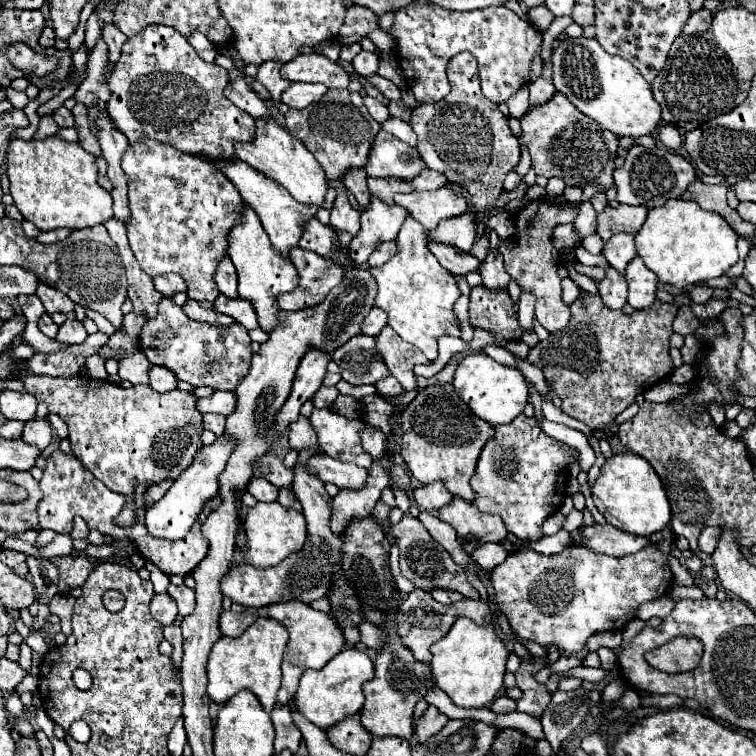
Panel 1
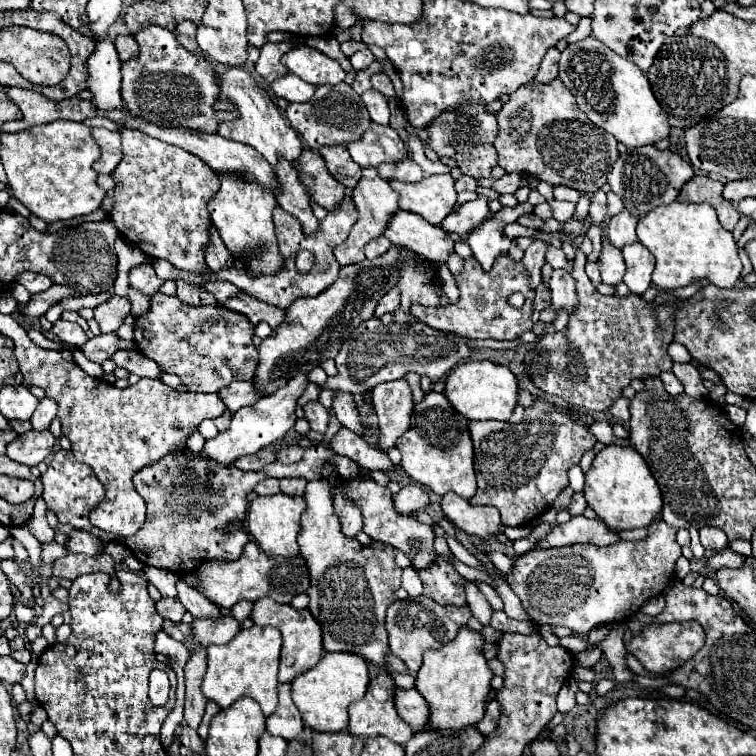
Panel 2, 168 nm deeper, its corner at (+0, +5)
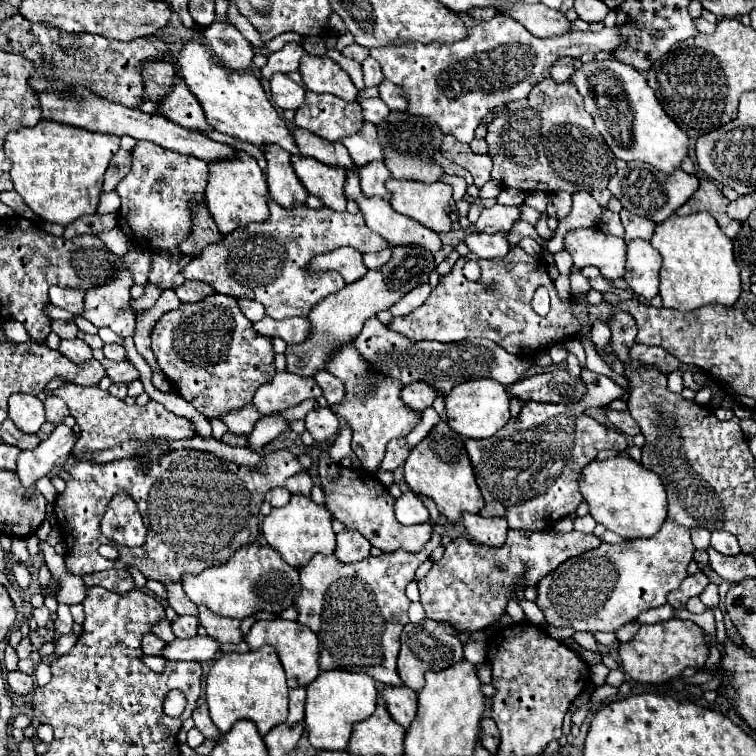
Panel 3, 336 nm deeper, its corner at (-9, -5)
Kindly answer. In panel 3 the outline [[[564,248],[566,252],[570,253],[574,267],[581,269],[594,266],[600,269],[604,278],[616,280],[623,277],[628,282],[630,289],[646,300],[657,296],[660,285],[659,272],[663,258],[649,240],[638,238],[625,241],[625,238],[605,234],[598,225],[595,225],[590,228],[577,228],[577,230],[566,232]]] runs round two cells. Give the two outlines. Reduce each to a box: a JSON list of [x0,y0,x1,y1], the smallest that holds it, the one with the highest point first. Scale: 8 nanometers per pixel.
[[564,225,627,280],[623,238,663,300]]

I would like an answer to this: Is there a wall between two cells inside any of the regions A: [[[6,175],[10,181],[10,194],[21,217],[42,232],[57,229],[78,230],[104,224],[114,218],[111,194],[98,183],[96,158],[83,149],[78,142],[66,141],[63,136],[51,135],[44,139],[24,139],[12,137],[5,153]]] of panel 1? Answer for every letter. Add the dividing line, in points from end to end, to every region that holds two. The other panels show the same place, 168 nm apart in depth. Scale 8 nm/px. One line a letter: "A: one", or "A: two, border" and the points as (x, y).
A: one

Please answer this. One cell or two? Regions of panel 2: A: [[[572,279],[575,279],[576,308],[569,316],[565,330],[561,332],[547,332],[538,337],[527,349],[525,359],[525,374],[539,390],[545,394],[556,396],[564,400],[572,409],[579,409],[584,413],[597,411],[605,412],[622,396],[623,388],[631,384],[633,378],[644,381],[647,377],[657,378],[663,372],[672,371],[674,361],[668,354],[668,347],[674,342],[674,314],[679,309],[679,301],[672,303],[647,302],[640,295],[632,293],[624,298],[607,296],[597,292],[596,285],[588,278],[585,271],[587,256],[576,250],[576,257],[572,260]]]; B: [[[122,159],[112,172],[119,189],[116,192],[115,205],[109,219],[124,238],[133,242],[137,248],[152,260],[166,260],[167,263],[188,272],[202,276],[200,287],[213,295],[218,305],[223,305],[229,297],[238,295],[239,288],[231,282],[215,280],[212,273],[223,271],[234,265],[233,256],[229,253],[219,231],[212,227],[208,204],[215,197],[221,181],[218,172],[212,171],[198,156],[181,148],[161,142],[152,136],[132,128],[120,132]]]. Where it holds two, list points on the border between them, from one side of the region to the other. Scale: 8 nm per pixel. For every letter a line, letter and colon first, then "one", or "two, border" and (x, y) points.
A: one
B: two, border (211, 226), (209, 228), (209, 240), (204, 251), (204, 261), (211, 273)

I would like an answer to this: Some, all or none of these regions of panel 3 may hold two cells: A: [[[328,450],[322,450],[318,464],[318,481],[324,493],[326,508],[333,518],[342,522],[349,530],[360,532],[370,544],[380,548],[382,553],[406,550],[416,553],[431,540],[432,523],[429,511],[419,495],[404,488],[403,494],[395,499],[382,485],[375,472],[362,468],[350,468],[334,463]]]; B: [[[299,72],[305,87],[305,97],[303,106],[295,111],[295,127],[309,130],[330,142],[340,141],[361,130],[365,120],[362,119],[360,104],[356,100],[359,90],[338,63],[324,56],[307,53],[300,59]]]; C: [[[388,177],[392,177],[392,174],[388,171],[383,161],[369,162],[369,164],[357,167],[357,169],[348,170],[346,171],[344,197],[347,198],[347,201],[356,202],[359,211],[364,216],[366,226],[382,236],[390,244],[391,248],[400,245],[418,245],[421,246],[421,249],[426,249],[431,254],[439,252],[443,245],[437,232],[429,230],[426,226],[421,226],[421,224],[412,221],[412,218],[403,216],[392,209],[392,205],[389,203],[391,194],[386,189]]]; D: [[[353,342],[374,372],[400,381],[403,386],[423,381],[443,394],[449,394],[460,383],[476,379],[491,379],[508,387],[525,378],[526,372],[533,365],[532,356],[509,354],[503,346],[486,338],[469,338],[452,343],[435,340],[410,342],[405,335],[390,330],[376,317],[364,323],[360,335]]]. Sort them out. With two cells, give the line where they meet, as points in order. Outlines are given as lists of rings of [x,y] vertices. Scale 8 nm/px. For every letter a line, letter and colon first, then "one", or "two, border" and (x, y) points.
A: two, border (395, 499), (393, 512), (401, 523), (408, 525), (429, 522)
B: two, border (305, 89), (319, 93), (331, 93), (345, 101), (356, 101)
C: two, border (357, 169), (358, 183), (361, 190), (366, 195), (378, 196), (388, 201)
D: one

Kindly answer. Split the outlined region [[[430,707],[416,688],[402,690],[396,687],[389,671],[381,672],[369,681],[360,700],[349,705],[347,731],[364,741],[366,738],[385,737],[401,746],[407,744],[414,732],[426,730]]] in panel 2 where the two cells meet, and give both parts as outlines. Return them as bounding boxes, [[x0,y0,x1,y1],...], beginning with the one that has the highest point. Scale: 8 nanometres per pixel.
[[347,671,414,746],[395,688,431,732]]

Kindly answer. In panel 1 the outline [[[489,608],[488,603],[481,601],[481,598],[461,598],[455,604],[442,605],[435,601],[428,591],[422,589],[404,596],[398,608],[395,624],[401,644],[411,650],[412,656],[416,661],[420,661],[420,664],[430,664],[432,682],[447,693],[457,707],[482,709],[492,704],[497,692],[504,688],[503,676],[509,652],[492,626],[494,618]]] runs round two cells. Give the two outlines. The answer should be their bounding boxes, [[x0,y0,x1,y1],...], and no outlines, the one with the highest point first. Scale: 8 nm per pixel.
[[395,589,494,664],[429,617,508,709]]

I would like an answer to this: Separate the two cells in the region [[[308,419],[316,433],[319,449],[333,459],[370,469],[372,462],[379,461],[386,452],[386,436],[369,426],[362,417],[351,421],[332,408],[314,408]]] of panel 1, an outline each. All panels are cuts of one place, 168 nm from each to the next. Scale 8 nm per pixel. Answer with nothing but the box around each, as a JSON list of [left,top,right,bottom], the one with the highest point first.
[[308,408,372,468],[360,426,386,462]]

